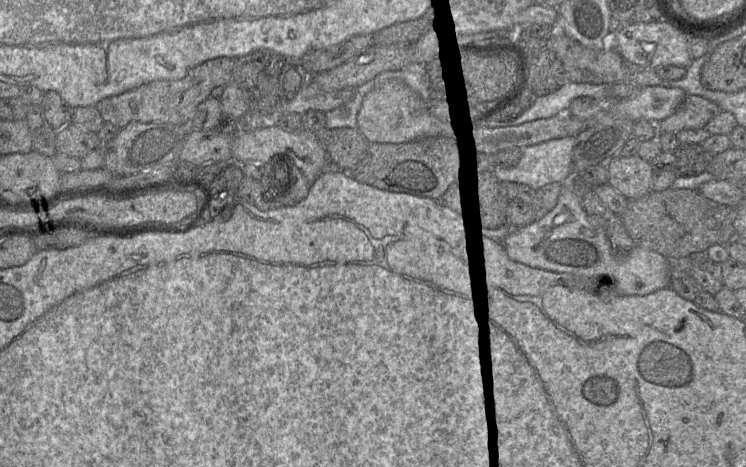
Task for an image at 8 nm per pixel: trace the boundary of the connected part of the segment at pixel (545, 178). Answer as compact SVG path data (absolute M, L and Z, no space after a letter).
M568 136L559 139L552 139L540 144L527 146L520 162L513 167L499 165L496 172L505 182L521 183L535 190L551 184L566 184L573 175L572 152L576 146L576 136Z

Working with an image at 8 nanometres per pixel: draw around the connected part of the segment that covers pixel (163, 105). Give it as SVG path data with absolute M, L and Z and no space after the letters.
M218 57L191 69L182 79L156 80L119 95L106 97L95 107L104 122L121 129L130 122L183 124L191 120L198 105L208 99L214 88L232 82L233 59Z

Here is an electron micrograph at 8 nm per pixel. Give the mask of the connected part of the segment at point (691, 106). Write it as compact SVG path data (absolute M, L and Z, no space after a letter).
M687 95L684 102L658 125L659 133L677 134L682 130L700 129L720 112L719 107L698 95Z

